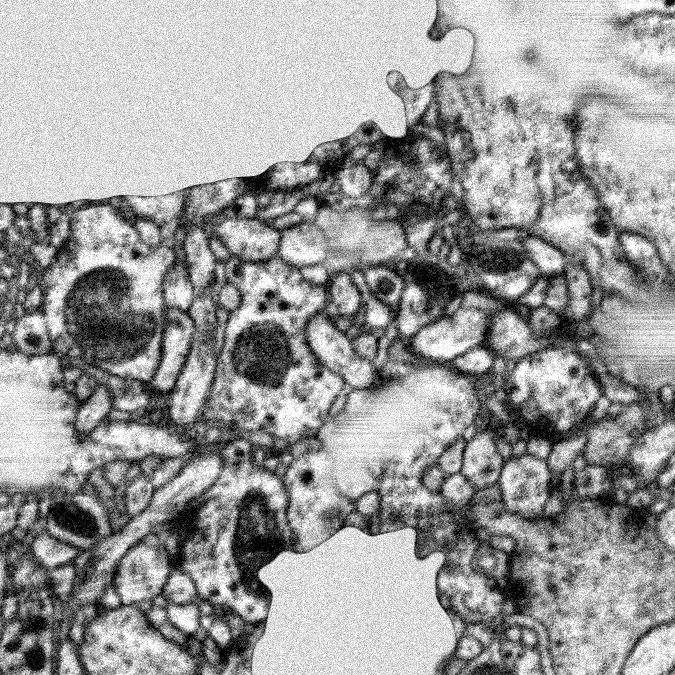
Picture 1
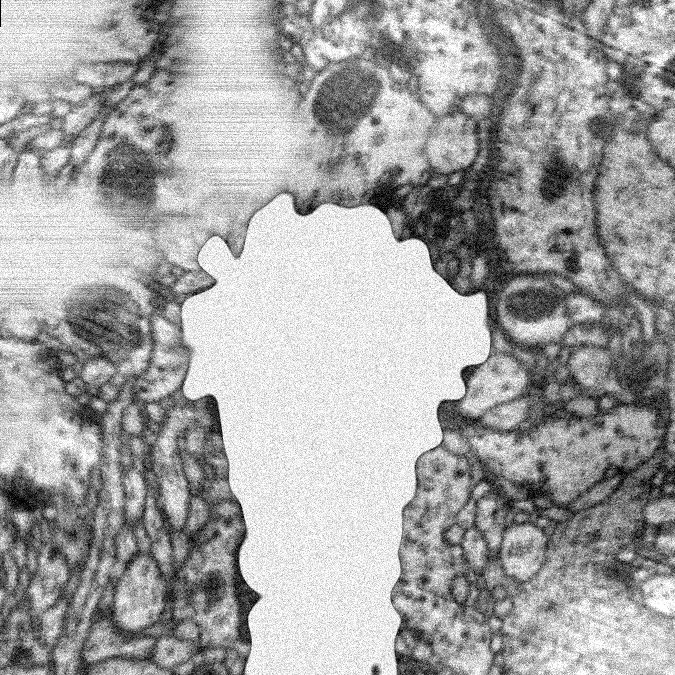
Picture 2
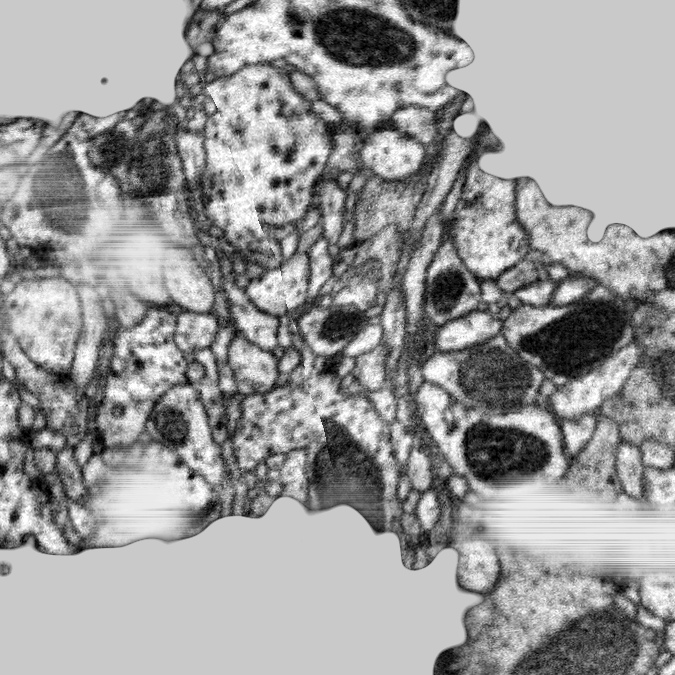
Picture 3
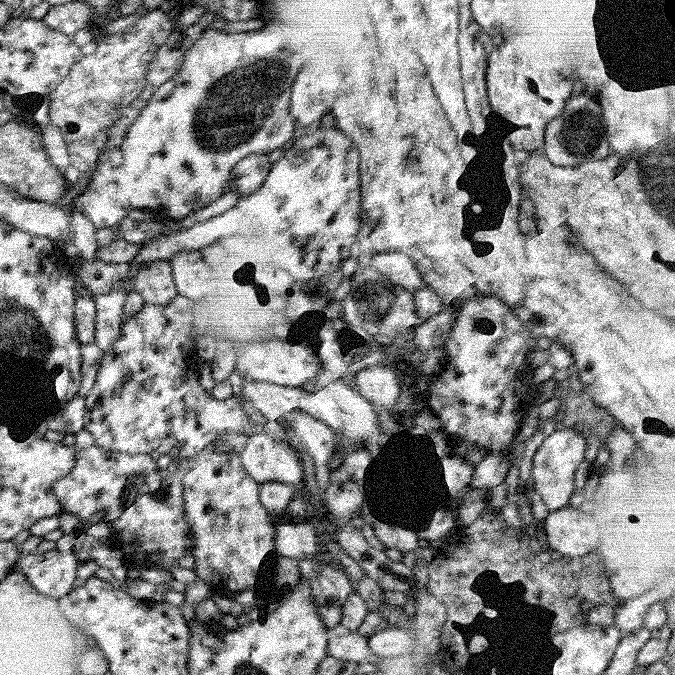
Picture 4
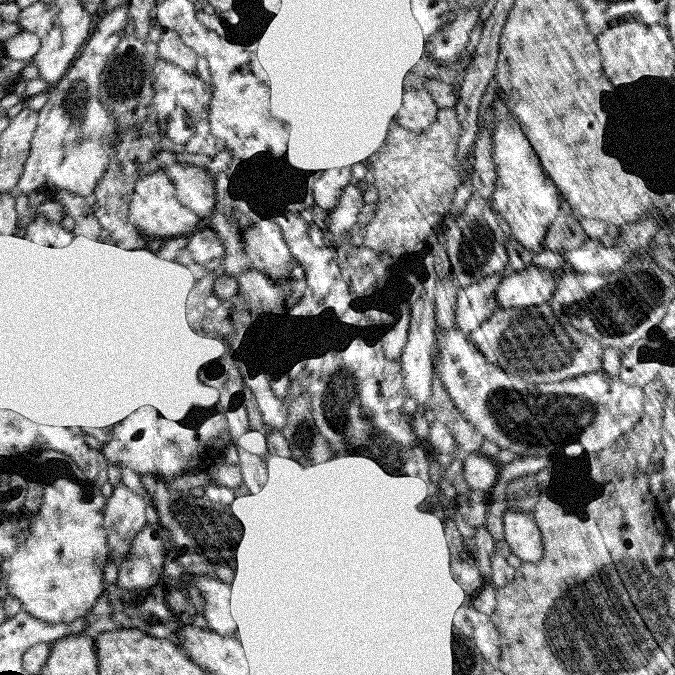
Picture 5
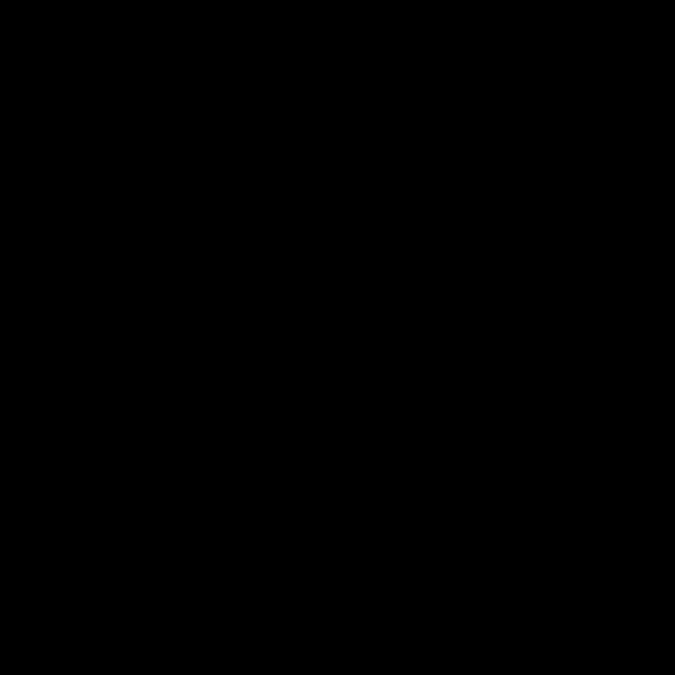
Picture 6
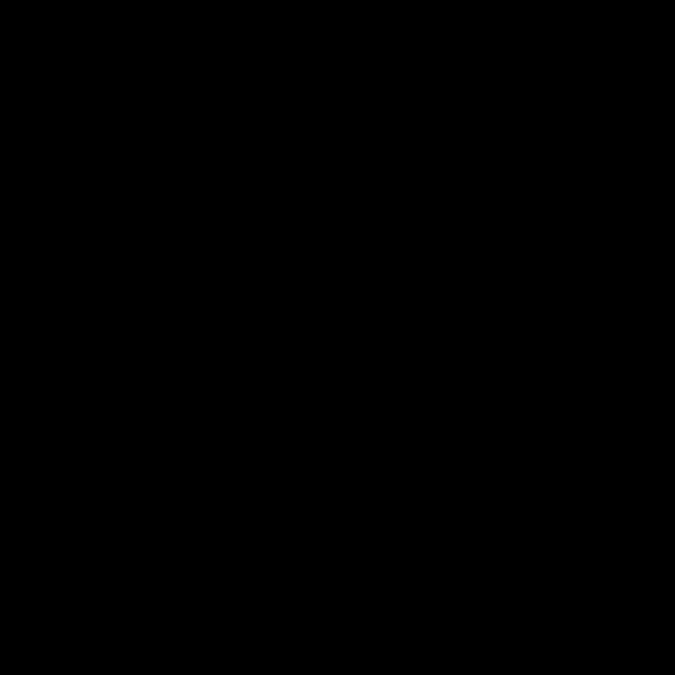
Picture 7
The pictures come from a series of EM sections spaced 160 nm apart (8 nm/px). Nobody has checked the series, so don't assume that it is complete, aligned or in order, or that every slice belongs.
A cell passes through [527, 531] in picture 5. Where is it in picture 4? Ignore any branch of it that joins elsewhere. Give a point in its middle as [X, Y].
[452, 475]

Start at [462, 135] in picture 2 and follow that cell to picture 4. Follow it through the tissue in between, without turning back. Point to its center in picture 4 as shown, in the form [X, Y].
[317, 86]

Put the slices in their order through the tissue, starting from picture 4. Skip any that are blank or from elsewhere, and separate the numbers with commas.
4, 1, 2, 3, 5

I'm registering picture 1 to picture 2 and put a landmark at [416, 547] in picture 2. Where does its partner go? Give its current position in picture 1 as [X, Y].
[408, 494]

